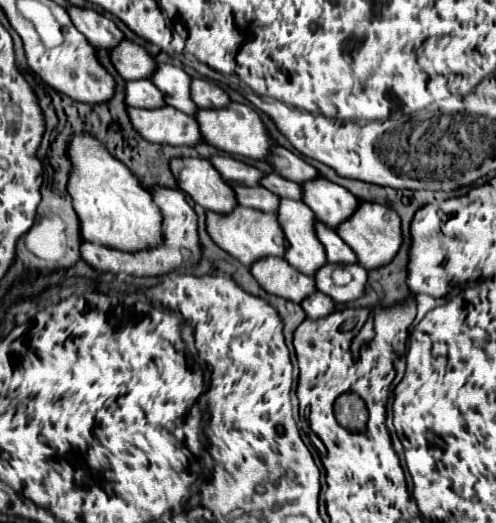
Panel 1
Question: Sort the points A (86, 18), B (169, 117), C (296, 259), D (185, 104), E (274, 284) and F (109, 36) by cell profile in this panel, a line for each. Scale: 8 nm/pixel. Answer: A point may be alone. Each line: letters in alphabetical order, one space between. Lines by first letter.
A F
B
C
D
E

